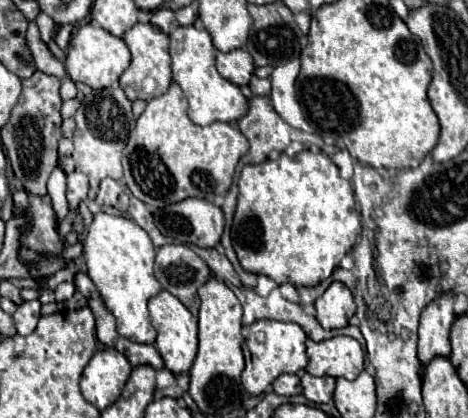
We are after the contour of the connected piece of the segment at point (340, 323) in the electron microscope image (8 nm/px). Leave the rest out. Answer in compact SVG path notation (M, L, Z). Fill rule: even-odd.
M332 282L328 290L314 302L316 318L324 330L344 328L356 312L356 304L346 284Z

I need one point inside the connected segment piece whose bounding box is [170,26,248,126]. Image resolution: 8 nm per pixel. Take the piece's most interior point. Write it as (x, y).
(212, 98)

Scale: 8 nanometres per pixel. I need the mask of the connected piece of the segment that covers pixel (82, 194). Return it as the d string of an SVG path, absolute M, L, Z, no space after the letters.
M74 170L68 174L68 202L70 206L78 206L82 200L86 200L88 194L88 178L80 172Z

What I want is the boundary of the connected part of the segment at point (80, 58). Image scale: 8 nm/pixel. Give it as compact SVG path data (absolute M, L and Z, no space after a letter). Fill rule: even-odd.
M84 24L70 38L70 44L66 50L66 70L74 82L84 82L94 90L108 88L114 82L118 82L118 78L128 68L128 64L130 64L130 50L128 50L126 42L118 36L112 36L102 26Z

